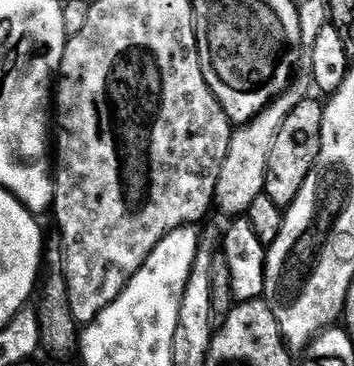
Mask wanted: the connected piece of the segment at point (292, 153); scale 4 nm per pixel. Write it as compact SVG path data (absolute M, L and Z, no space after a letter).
M318 96L306 97L297 107L293 107L289 119L281 123L281 132L277 135L277 143L273 143L273 151L269 151L269 167L267 168L267 187L265 192L278 205L292 205L301 195L301 187L305 187L305 179L309 179L309 171L317 163L317 155L321 155L321 123L323 122L324 102Z

